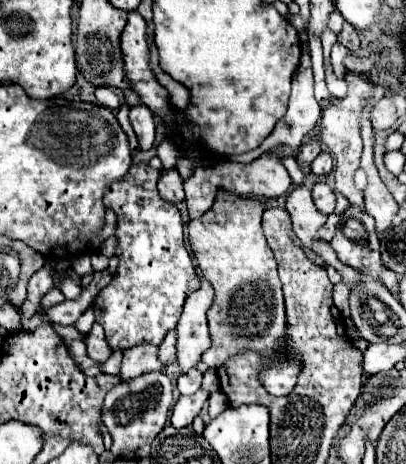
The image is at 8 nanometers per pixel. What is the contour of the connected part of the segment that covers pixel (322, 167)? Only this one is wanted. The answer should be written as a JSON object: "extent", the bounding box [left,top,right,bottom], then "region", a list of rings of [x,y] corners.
{"extent":[312,152,332,176],"region":[[[322,152],[312,162],[312,174],[316,174],[316,176],[328,176],[330,172],[332,172],[332,156],[328,152]]]}

